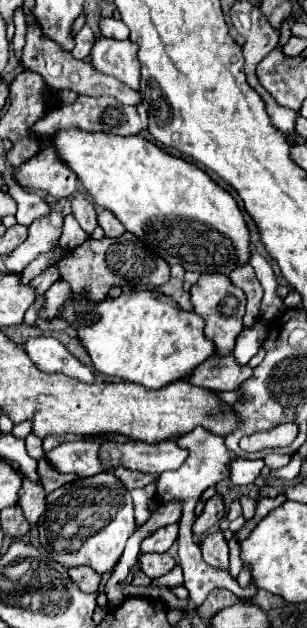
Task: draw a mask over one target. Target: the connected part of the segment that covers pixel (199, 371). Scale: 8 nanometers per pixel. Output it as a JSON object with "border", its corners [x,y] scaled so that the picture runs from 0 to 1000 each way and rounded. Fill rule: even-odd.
{"border":[[[756,564],[730,570],[684,567],[684,573],[664,573],[625,589],[606,608],[697,624],[723,624],[723,621],[769,621],[814,596],[821,596],[821,586],[808,583],[782,586]]]}

